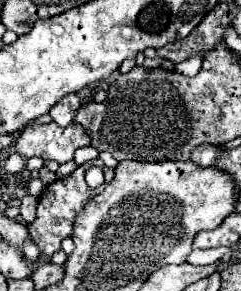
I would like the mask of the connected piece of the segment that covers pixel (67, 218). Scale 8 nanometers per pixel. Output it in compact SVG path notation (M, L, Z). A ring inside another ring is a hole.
M99 158L91 160L91 162L85 162L81 164L73 174L65 176L63 180L55 180L53 184L49 184L41 198L39 198L39 206L37 206L37 218L33 224L29 224L29 236L33 238L33 242L39 246L39 250L47 256L51 256L53 252L57 252L61 248L61 240L71 236L73 234L73 220L75 216L85 208L85 204L91 200L91 196L95 196L97 192L103 192L105 186L113 180L115 172L107 166L103 166L103 162ZM91 166L99 166L105 174L105 182L99 186L99 188L89 188L87 182L85 182L85 172L91 168Z

